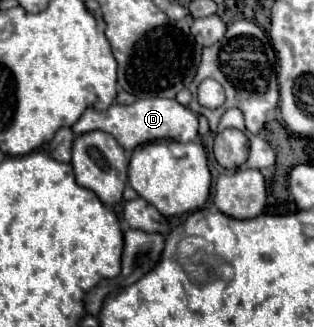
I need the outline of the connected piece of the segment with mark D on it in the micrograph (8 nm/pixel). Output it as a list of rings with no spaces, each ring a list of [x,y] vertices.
[[[142,98],[142,100],[136,100],[130,106],[112,104],[104,112],[88,108],[80,116],[80,120],[72,126],[72,132],[76,136],[80,136],[80,134],[86,134],[86,132],[92,132],[92,130],[102,130],[102,132],[112,134],[124,150],[132,152],[136,146],[152,142],[152,140],[176,140],[176,142],[196,140],[196,136],[198,136],[198,118],[186,106],[178,104],[176,100]]]

